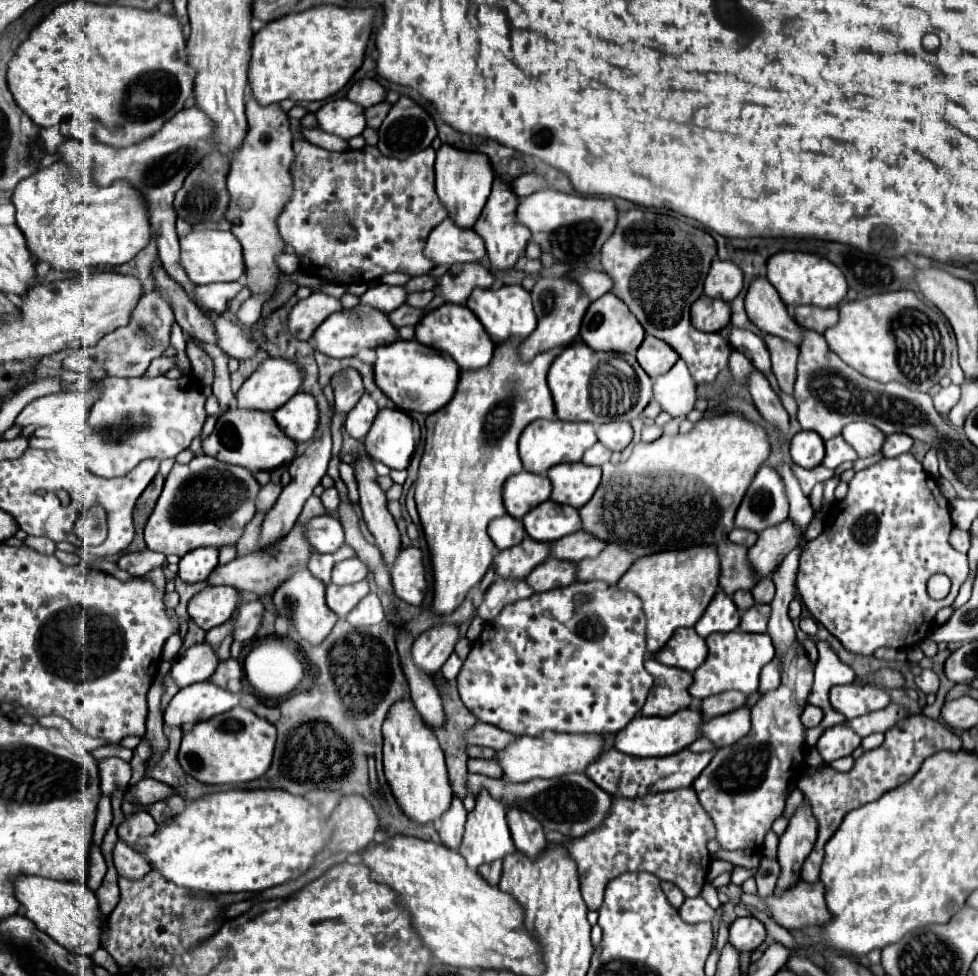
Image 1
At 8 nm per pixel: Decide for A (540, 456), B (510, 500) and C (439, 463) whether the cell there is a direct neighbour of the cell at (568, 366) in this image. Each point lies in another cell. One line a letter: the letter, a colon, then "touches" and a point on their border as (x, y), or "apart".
A: touches (577, 421)
B: apart
C: touches (549, 387)

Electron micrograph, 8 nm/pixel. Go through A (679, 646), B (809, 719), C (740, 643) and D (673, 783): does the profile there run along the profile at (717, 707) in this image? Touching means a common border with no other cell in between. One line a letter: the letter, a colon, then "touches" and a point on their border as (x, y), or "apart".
A: apart
B: apart
C: touches (724, 692)
D: apart

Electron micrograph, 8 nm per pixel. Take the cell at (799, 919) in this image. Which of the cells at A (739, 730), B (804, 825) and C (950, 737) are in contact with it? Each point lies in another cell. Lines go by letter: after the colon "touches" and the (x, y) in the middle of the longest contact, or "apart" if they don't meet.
A: apart
B: touches (786, 890)
C: touches (809, 882)

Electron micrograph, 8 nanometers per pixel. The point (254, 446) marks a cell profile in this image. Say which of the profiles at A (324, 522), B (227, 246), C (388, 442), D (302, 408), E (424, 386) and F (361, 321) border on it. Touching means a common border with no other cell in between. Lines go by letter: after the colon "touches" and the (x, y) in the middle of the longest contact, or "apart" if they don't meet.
A: apart
B: apart
C: apart
D: touches (281, 429)
E: apart
F: apart

